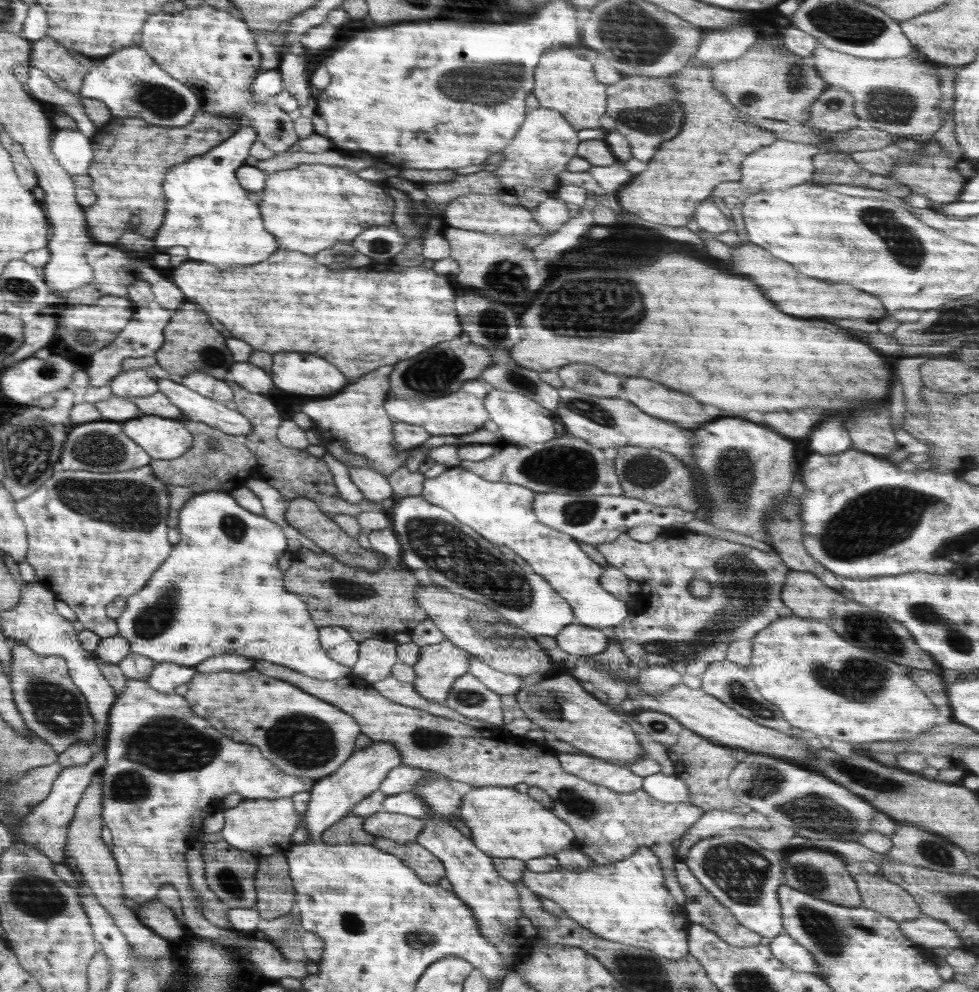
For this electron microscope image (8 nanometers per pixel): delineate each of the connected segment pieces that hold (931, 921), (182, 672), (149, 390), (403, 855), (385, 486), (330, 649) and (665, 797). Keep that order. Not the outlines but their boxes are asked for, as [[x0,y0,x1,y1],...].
[[899,914,961,951],[146,662,196,693],[110,370,158,398],[373,837,445,883],[348,466,394,502],[319,627,359,667],[642,772,689,802]]

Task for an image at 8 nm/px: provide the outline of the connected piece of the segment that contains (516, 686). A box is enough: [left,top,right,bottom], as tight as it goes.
[468,657,523,695]

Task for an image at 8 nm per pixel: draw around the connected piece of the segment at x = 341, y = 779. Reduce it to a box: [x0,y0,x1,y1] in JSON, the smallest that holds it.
[304,741,402,843]

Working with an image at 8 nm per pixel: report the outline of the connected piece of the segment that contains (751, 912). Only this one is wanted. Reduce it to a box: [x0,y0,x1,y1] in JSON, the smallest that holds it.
[682,835,786,938]

